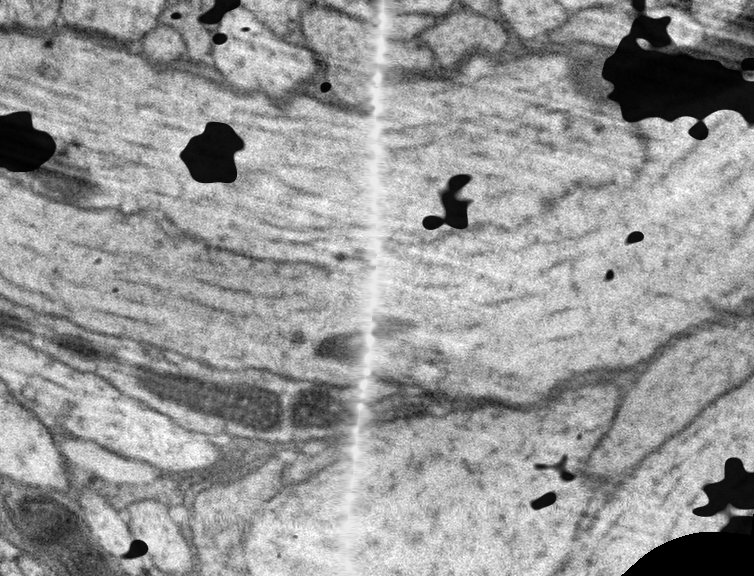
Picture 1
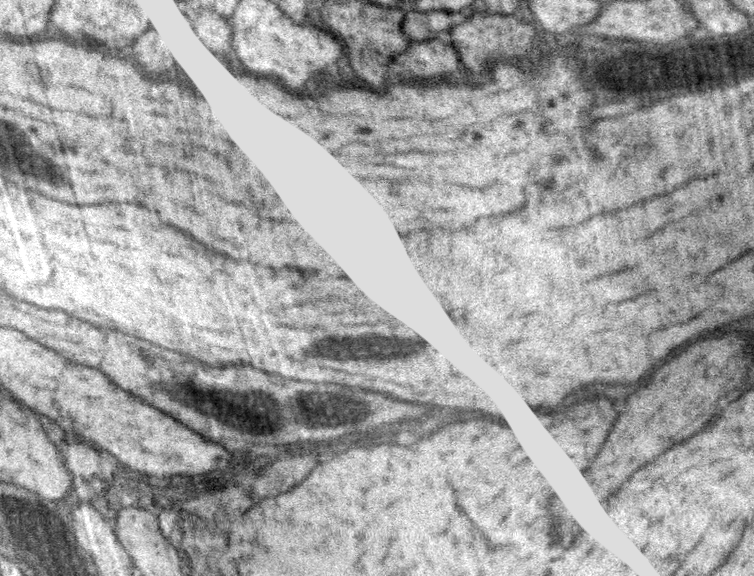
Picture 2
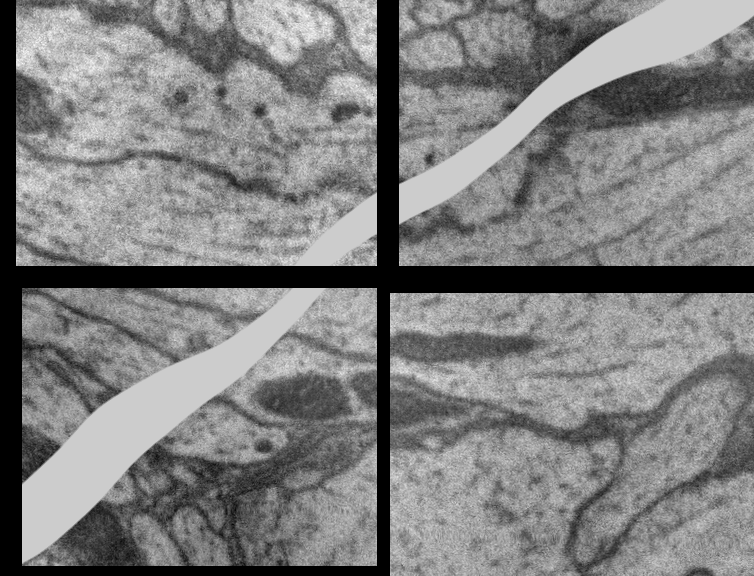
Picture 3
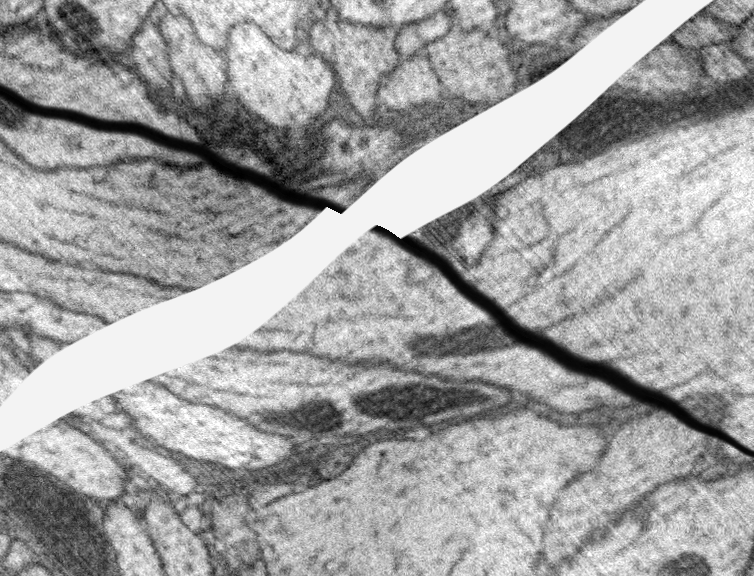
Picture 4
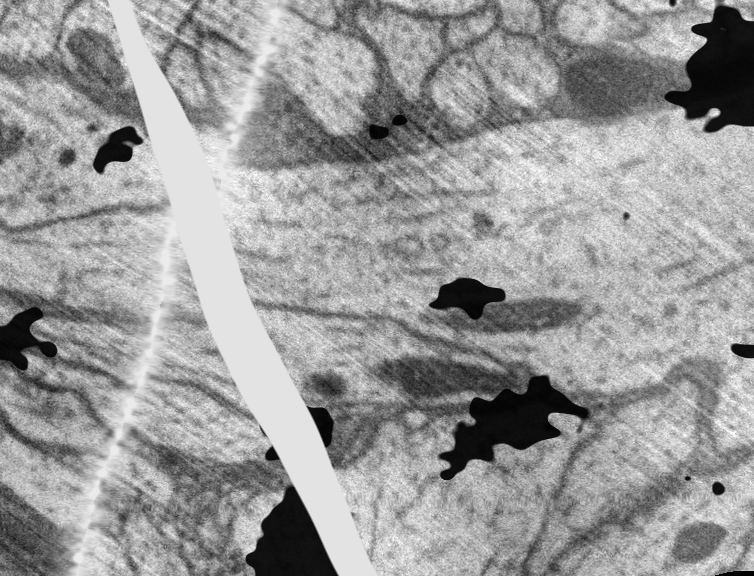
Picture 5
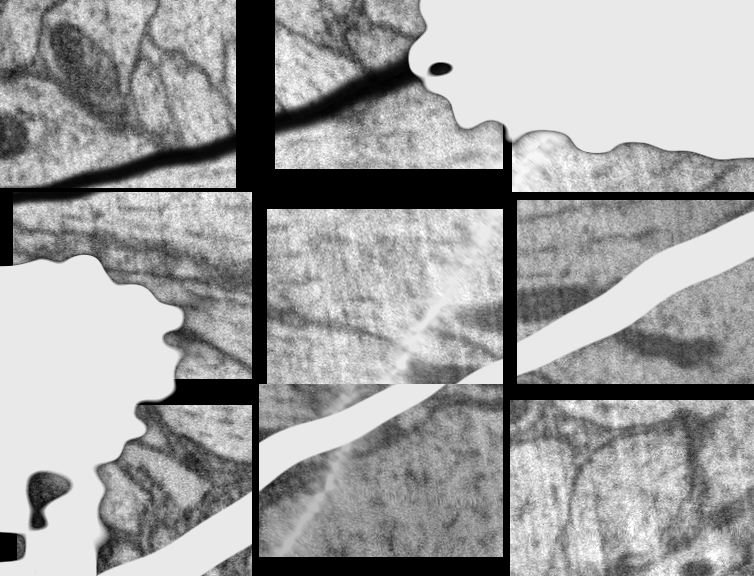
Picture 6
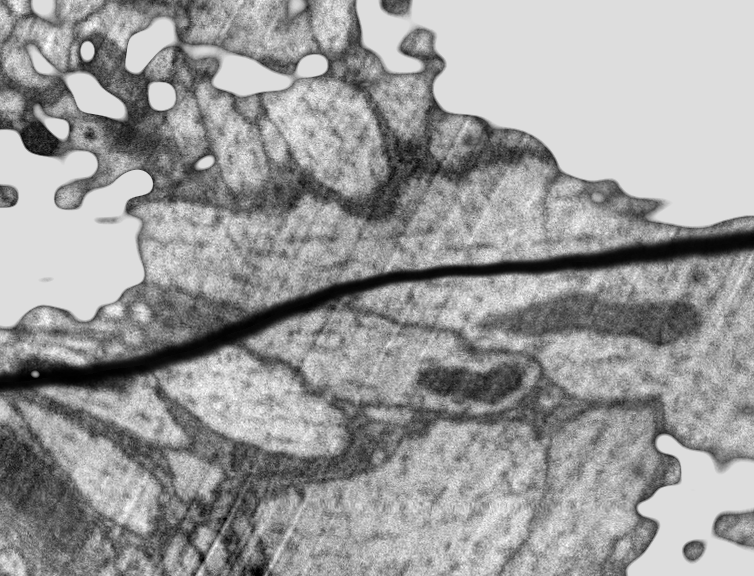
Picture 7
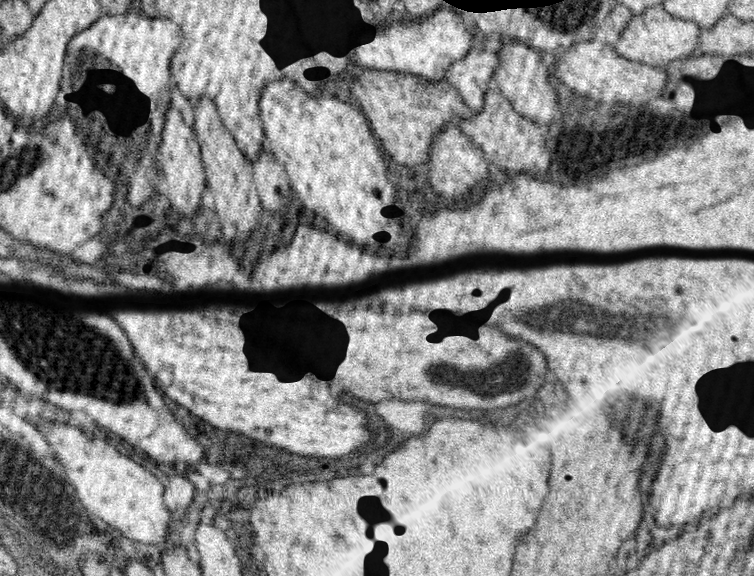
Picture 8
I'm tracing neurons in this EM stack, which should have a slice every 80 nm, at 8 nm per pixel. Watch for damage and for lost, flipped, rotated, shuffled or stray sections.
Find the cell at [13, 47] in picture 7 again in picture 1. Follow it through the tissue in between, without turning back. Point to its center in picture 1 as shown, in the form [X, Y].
[30, 4]

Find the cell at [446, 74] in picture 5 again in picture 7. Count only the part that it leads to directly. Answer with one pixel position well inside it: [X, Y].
[455, 134]

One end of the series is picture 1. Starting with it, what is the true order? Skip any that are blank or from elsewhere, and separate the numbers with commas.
1, 2, 3, 4, 5, 6, 7, 8

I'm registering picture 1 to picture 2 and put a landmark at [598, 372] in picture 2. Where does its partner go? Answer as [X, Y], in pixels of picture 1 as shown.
[591, 368]

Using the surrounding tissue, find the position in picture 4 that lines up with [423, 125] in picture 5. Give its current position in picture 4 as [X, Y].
[384, 138]

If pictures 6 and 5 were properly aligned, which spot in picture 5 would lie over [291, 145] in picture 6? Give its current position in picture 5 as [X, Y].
[311, 196]

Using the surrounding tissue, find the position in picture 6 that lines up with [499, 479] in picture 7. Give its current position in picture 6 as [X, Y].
[524, 508]

